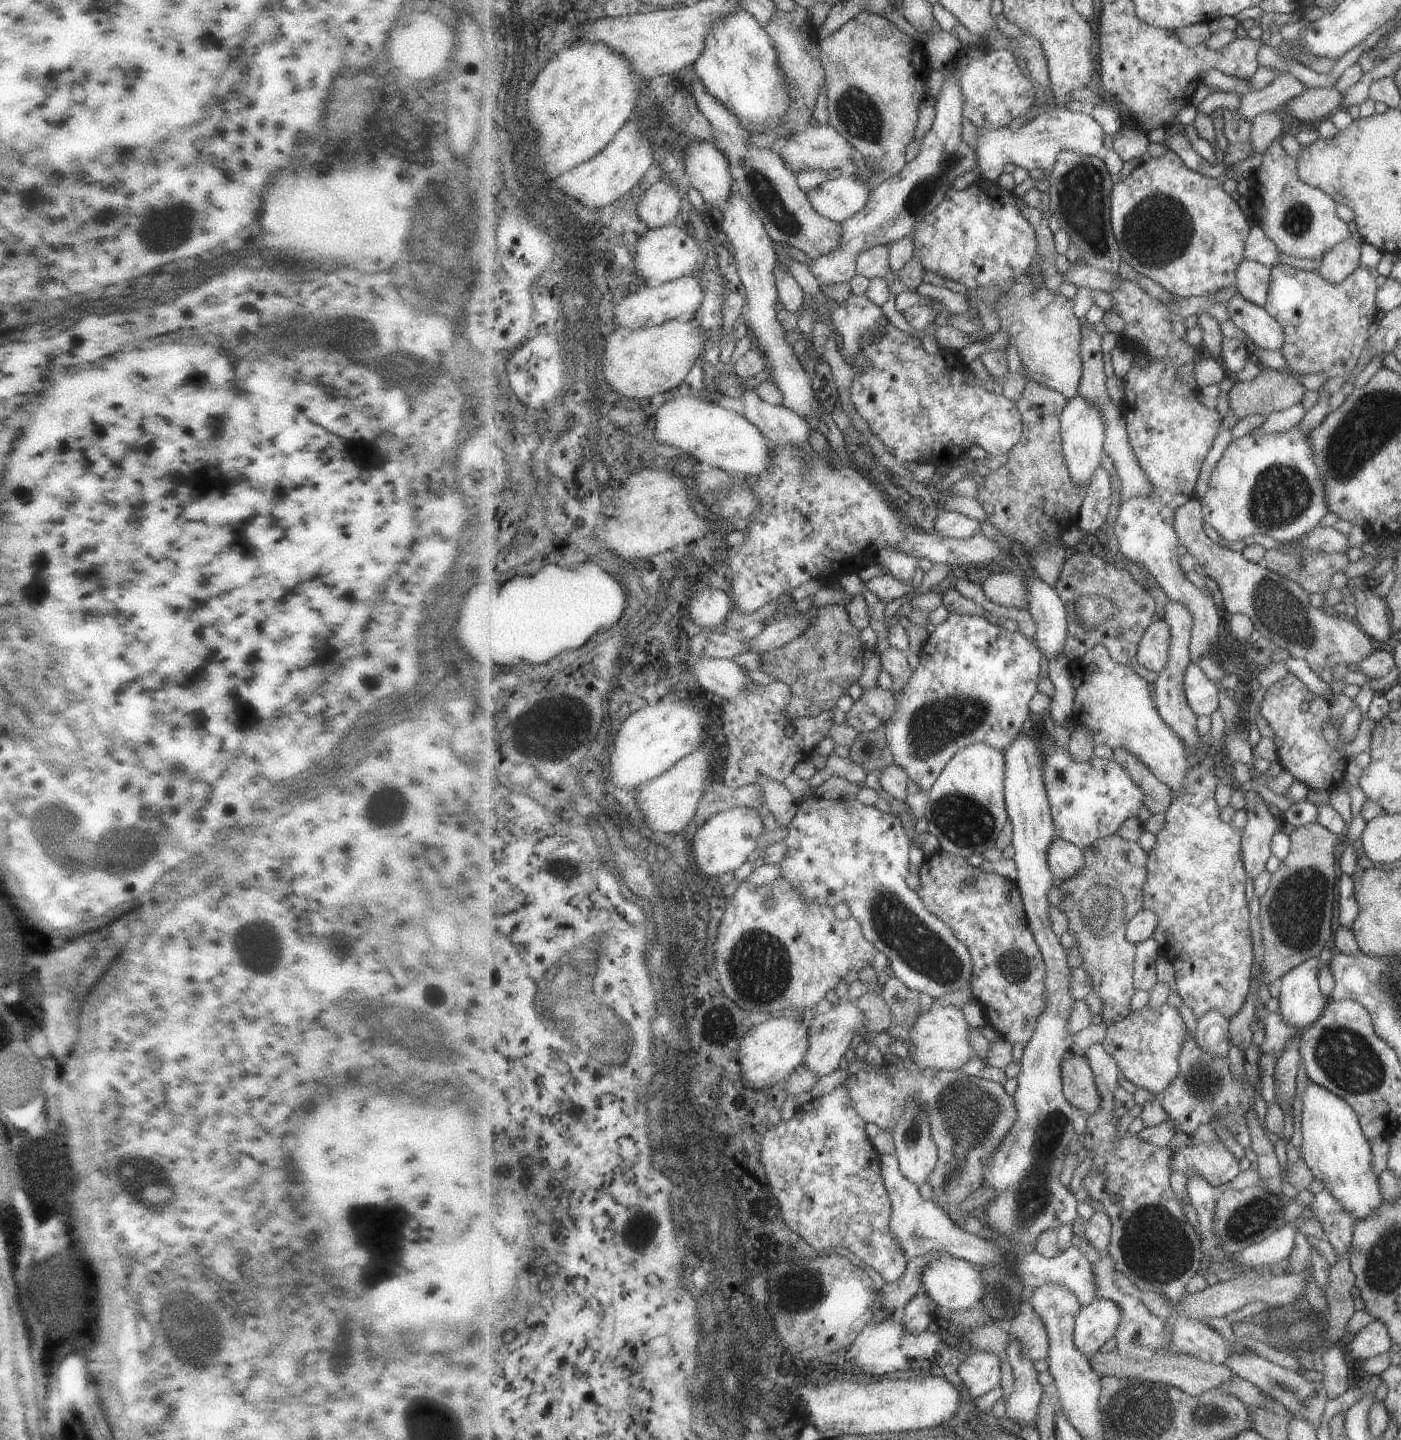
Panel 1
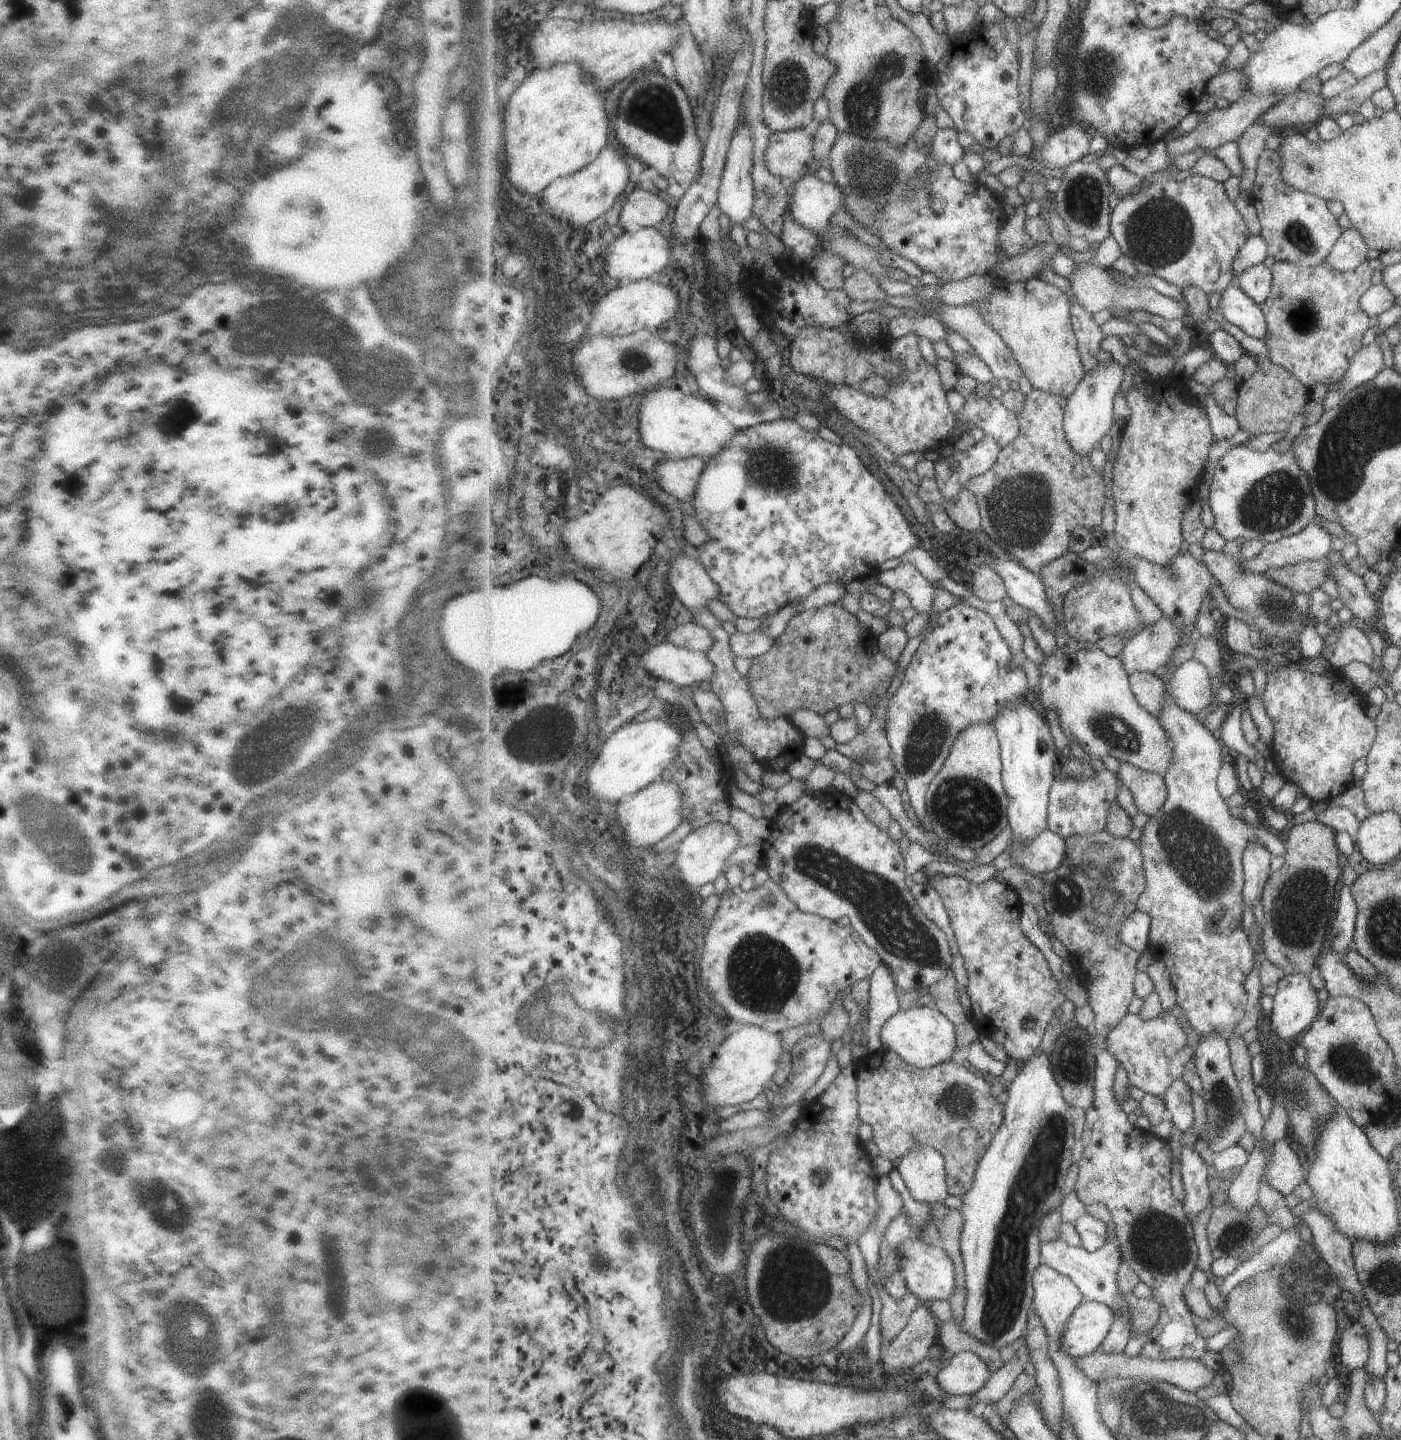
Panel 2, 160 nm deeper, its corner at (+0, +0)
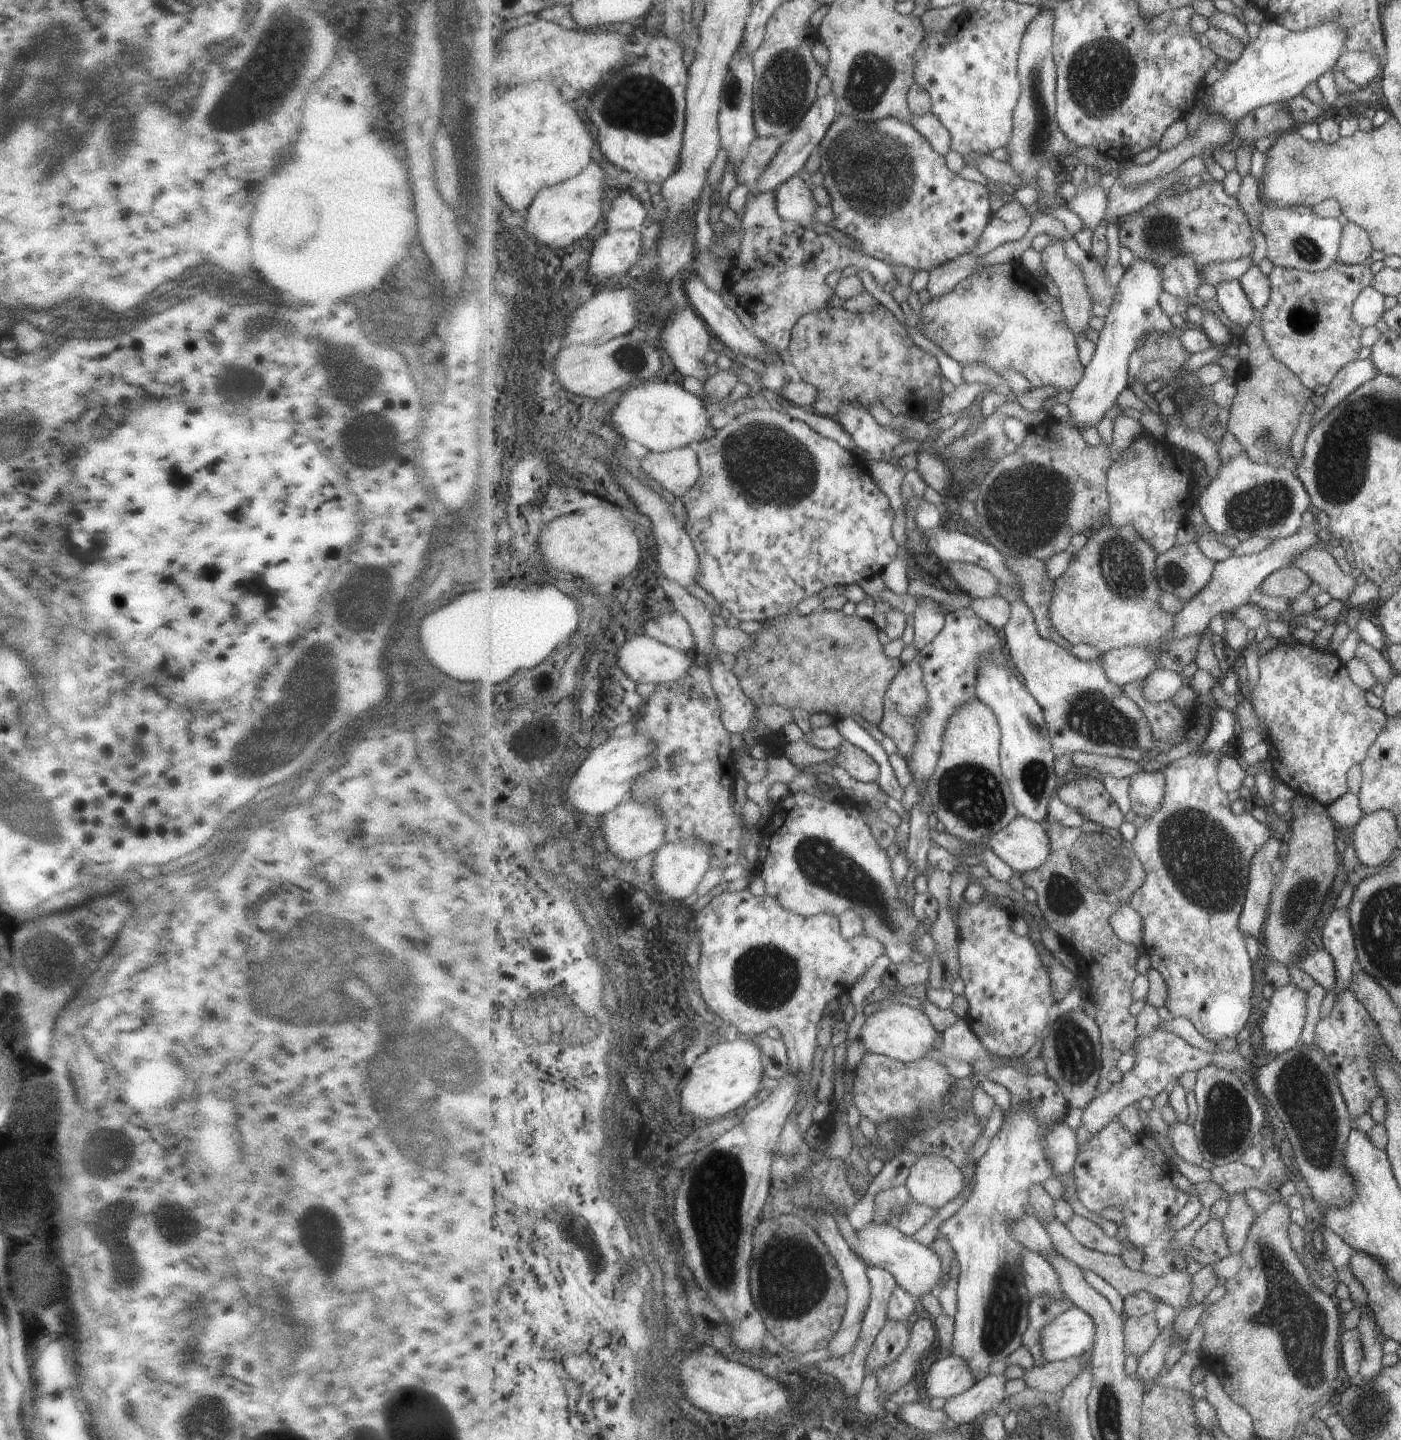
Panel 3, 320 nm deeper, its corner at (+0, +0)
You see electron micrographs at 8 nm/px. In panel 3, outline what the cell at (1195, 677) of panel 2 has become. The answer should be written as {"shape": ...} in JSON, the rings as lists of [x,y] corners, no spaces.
{"shape":[[[1155,669],[1153,673],[1141,681],[1144,697],[1152,703],[1160,703],[1171,700],[1186,684],[1191,688],[1190,682],[1183,682],[1181,675],[1181,673],[1169,669]]]}

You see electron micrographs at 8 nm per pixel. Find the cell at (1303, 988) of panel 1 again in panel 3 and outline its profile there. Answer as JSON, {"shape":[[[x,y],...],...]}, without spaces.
{"shape":[[[1289,983],[1274,991],[1261,1019],[1263,1048],[1269,1055],[1286,1053],[1301,1040],[1308,1018],[1308,992]]]}

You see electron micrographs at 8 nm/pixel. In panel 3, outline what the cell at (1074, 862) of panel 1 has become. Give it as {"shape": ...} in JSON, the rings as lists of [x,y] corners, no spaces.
{"shape":[[[1019,815],[1003,830],[991,836],[987,842],[996,856],[1004,861],[1013,871],[1023,874],[1039,868],[1051,856],[1052,840],[1048,833],[1047,824],[1047,820],[1037,822],[1026,816]]]}

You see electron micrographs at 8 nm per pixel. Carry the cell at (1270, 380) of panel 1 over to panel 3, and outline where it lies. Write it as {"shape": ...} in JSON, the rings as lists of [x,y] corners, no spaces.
{"shape":[[[1257,311],[1242,336],[1249,348],[1248,372],[1245,377],[1238,378],[1238,391],[1229,410],[1227,427],[1250,459],[1283,467],[1287,462],[1285,449],[1291,450],[1292,438],[1315,392],[1274,355],[1264,335],[1262,316],[1262,311]]]}

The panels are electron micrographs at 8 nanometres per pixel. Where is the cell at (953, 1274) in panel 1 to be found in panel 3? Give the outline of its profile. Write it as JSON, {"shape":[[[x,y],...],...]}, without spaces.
{"shape":[[[867,1224],[863,1230],[857,1233],[857,1248],[855,1254],[861,1260],[867,1262],[869,1267],[879,1266],[887,1268],[890,1274],[895,1276],[898,1286],[916,1296],[917,1299],[925,1294],[931,1294],[937,1284],[945,1278],[945,1266],[939,1253],[930,1245],[917,1243],[911,1236],[899,1232],[895,1224]]]}

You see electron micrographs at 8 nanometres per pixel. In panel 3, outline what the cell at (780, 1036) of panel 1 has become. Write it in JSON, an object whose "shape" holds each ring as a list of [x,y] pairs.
{"shape":[[[743,1033],[741,1039],[732,1035],[727,1036],[727,1040],[723,1038],[721,1044],[717,1044],[717,1048],[711,1048],[709,1052],[705,1052],[705,1056],[701,1056],[701,1060],[697,1060],[697,1064],[693,1064],[688,1079],[685,1080],[685,1088],[681,1089],[682,1107],[687,1114],[691,1114],[697,1119],[713,1120],[720,1117],[727,1119],[733,1111],[743,1107],[761,1090],[763,1075],[765,1075],[763,1050],[761,1050],[761,1044],[757,1038],[755,1036],[743,1038]]]}

